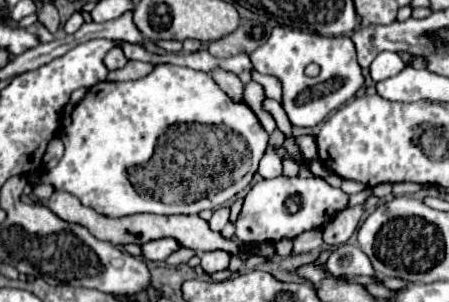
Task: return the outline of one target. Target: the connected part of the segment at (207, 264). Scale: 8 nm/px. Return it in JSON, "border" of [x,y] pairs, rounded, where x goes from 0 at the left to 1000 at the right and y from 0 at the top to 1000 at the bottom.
{"border":[[[477,828],[477,834],[454,834],[450,841],[450,887],[459,907],[477,907],[477,901],[490,901],[490,894],[503,894],[508,887],[508,861],[512,848],[494,828]]]}

